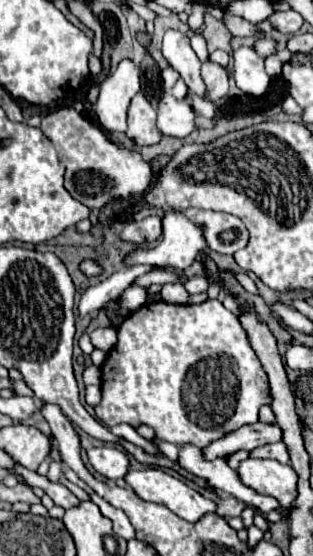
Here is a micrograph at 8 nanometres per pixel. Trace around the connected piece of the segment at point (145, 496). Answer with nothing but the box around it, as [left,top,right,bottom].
[125,468,215,522]

